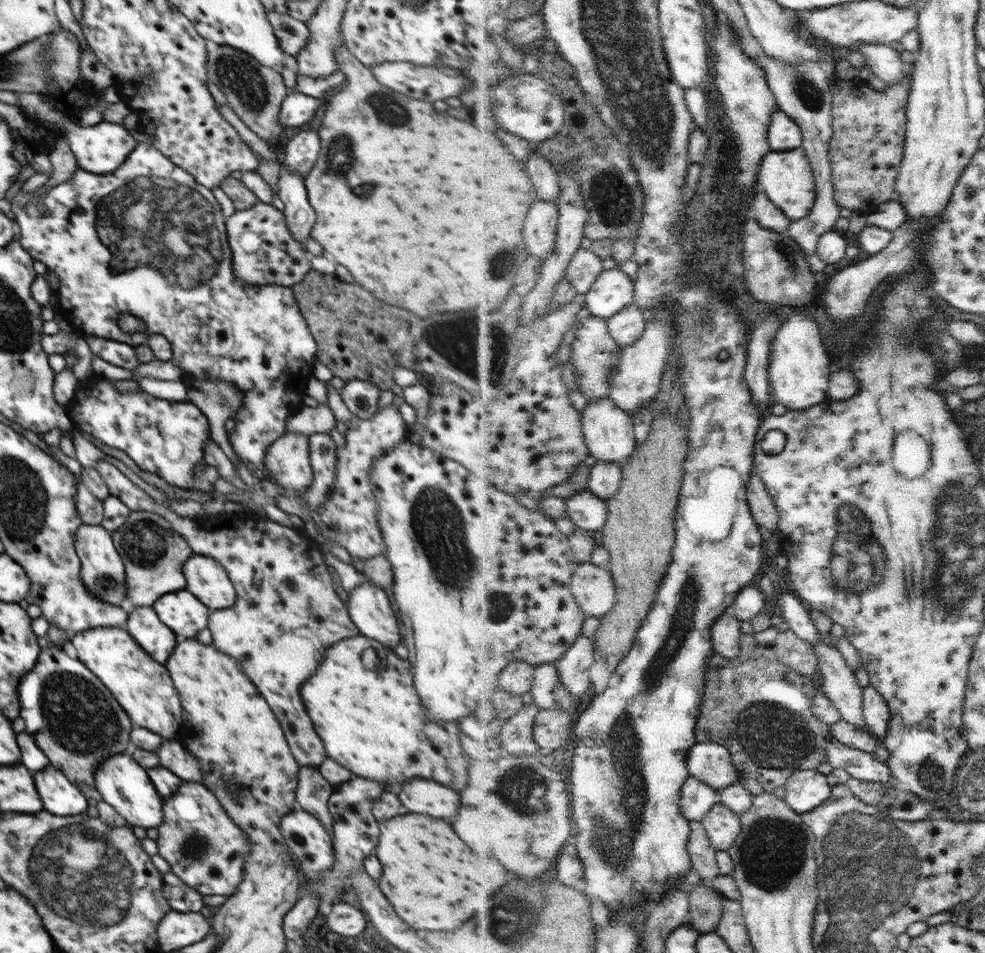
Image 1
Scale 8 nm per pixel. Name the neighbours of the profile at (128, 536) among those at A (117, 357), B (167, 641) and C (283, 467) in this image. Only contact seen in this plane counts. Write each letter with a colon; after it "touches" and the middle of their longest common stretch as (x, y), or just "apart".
A: apart
B: touches (143, 605)
C: apart

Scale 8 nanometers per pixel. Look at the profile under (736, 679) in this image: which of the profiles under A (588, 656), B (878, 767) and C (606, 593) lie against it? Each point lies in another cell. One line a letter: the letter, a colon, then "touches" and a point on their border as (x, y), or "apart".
A: apart
B: touches (827, 748)
C: apart

